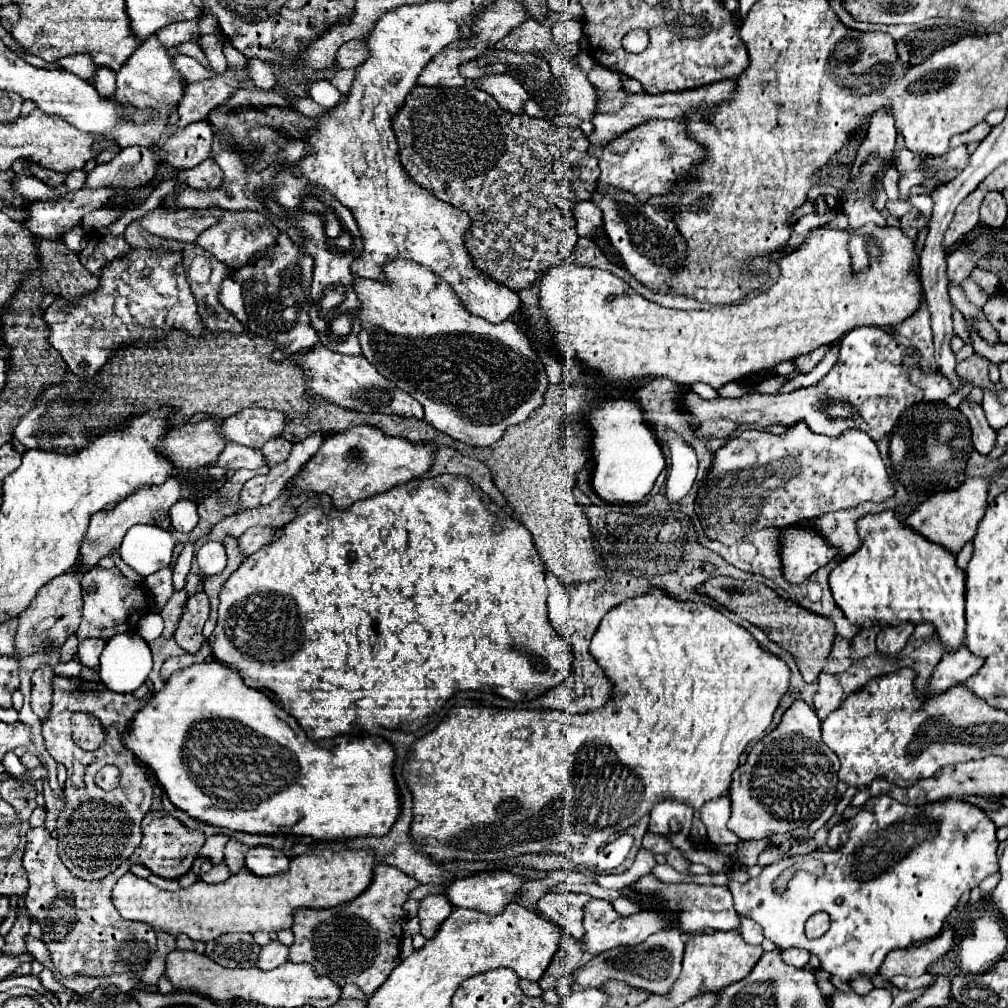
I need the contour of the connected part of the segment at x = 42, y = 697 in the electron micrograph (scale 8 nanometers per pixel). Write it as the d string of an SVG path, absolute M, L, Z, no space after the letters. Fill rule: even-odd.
M42 666L32 676L32 710L44 722L48 718L48 706L52 702L52 678L54 670L48 666Z

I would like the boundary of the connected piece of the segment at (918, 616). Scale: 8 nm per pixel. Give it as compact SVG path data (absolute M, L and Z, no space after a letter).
M890 510L862 518L858 522L858 532L862 538L860 548L852 552L848 558L844 558L830 572L828 578L832 598L836 606L844 612L844 616L852 624L860 624L860 626L868 626L868 622L878 622L878 624L882 622L886 626L900 626L904 622L916 626L920 622L926 622L934 626L934 636L938 638L944 652L960 650L960 646L964 646L964 634L966 634L966 622L964 622L966 574L958 570L956 558L946 548L940 548L934 542L926 544L926 540L920 534L916 534L914 530L898 522L894 512Z

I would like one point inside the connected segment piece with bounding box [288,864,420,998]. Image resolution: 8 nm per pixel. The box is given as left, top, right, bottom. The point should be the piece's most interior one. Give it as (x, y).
(358, 942)

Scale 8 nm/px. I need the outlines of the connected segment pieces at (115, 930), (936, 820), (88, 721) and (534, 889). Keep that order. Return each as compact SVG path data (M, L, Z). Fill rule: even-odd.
M44 826L28 830L22 862L30 878L30 890L24 904L40 922L44 944L52 954L54 966L64 976L86 974L102 978L130 970L142 972L156 950L156 934L142 922L124 920L110 898L112 886L130 870L132 863L122 863L116 871L98 882L76 878L58 858L56 838L52 838Z
M876 796L864 804L864 810L852 820L846 820L848 840L836 850L814 850L806 858L820 858L826 864L824 876L814 876L804 870L796 870L788 880L784 890L774 890L774 880L792 866L790 860L774 862L766 866L756 878L746 884L736 880L728 882L728 888L734 896L734 908L740 916L752 918L764 928L764 936L776 944L778 950L804 948L810 954L820 958L820 968L830 972L836 978L856 980L872 978L886 954L894 948L906 948L912 942L932 940L942 932L946 916L958 904L966 890L972 890L986 876L998 872L998 842L996 826L988 816L962 800L944 800L934 802L926 808L908 808L890 796ZM836 898L842 898L842 904L836 904ZM816 912L830 914L830 930L822 938L808 940L804 934L806 920Z
M76 712L71 719L71 731L74 742L84 750L96 750L104 742L104 728L100 720L84 712Z
M565 870L550 871L549 876L542 880L527 880L523 883L517 903L530 911L534 911L538 900L545 894L548 888L567 877Z

